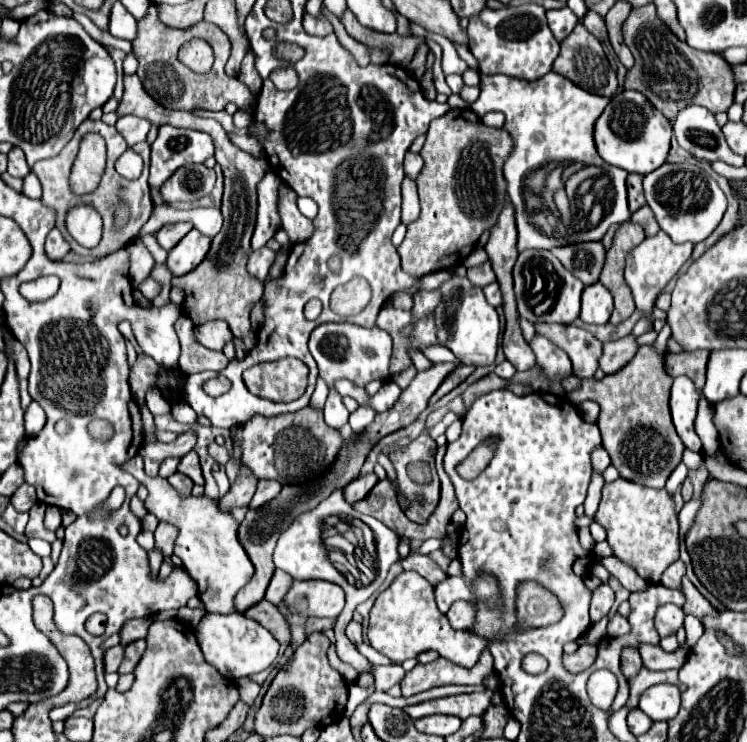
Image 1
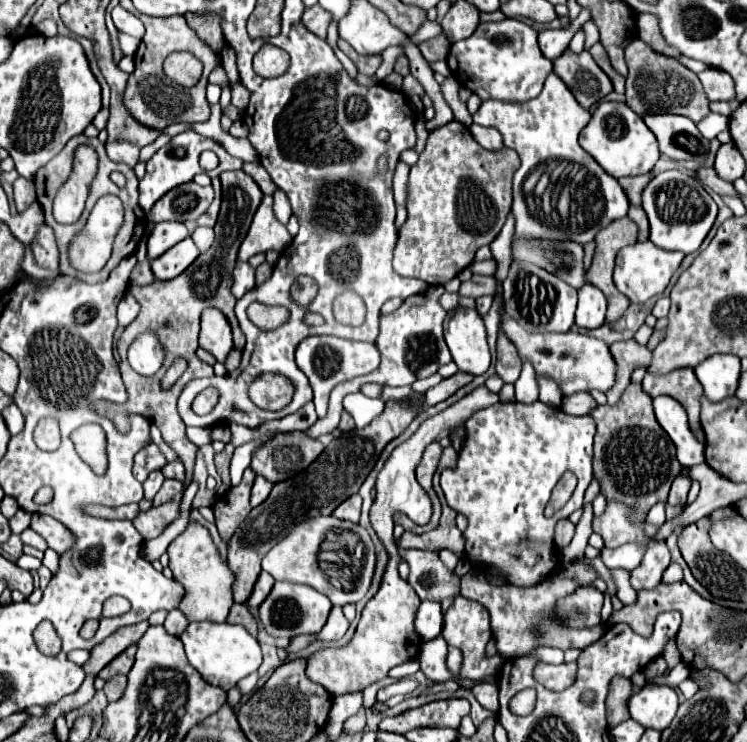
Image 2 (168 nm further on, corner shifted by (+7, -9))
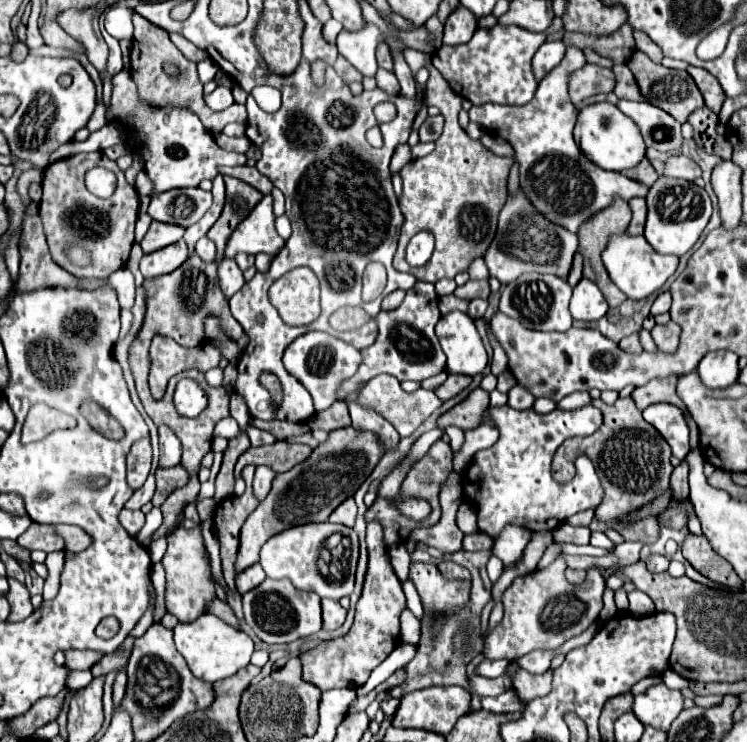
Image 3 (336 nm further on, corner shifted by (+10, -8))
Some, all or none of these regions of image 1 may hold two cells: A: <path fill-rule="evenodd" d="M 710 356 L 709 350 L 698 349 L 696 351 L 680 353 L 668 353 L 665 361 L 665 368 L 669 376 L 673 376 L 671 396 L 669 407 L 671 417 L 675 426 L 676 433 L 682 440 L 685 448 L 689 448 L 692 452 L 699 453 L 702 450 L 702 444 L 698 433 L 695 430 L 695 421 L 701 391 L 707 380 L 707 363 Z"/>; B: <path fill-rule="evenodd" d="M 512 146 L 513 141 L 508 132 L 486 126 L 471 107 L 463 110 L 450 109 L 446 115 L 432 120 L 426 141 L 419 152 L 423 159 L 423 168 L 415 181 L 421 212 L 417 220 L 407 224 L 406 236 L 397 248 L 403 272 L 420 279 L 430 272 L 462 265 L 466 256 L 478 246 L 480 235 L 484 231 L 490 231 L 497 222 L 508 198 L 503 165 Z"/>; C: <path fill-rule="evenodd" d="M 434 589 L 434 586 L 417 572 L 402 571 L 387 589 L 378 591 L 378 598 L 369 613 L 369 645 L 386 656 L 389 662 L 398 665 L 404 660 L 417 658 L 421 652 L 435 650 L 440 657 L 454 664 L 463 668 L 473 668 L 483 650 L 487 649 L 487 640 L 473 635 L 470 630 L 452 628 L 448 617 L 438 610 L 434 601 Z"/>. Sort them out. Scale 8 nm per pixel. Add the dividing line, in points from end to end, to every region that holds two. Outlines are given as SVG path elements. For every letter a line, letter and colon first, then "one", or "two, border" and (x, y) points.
A: two, border (674, 378), (677, 375), (685, 375), (700, 391)
B: one
C: one

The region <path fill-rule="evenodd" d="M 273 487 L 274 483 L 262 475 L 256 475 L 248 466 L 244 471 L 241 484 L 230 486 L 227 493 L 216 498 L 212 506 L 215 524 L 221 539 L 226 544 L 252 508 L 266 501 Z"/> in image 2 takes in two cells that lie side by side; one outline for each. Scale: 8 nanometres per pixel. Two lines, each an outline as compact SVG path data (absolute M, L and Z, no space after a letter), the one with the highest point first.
M248 466L244 471L241 484L230 486L227 493L217 497L212 506L218 533L226 544L252 510L250 495L255 478L256 473Z
M256 475L250 495L250 504L252 508L259 506L266 501L269 494L271 494L273 487L274 483L271 483L267 478L262 477L262 475Z

